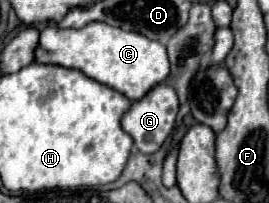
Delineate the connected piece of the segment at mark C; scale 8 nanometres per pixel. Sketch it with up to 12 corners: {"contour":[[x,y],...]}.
{"contour":[[105,22],[45,26],[35,62],[143,98],[169,76],[161,42]]}

